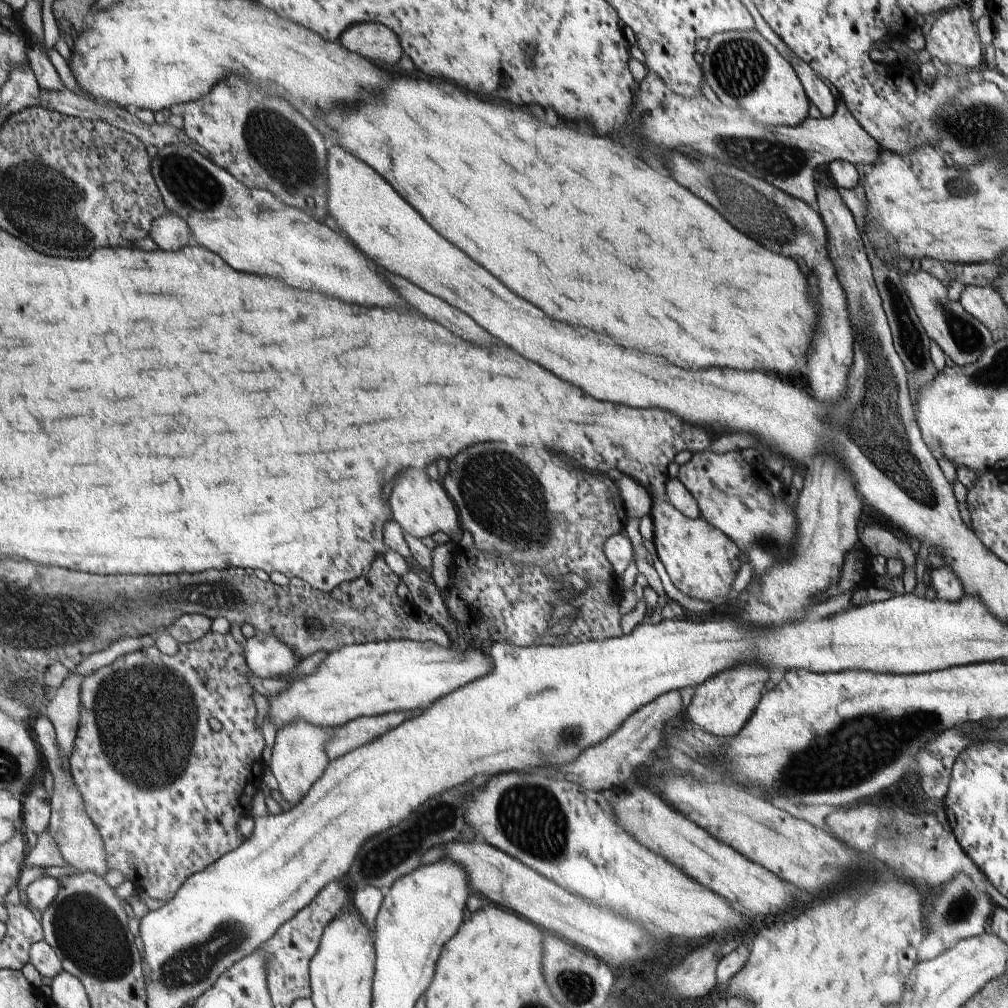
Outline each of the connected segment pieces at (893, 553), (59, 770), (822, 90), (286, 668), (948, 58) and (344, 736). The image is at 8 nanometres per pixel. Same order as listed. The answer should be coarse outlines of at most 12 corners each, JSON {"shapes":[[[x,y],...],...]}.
{"shapes":[[[868,526],[860,543],[871,556],[899,558],[915,566],[912,540],[880,526]],[[47,717],[34,736],[54,776],[48,832],[66,864],[109,872],[102,838]],[[793,53],[794,68],[810,102],[824,117],[835,113],[838,99],[802,58]],[[272,633],[254,634],[243,649],[260,679],[290,674],[301,662]],[[965,4],[937,14],[925,36],[941,63],[978,69],[984,54]],[[414,712],[350,720],[334,728],[330,759],[374,742]]]}

